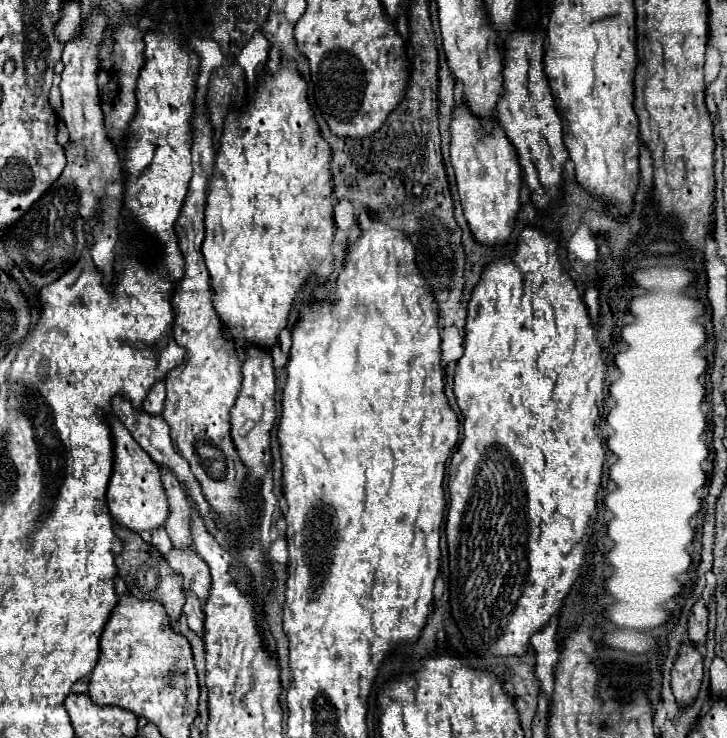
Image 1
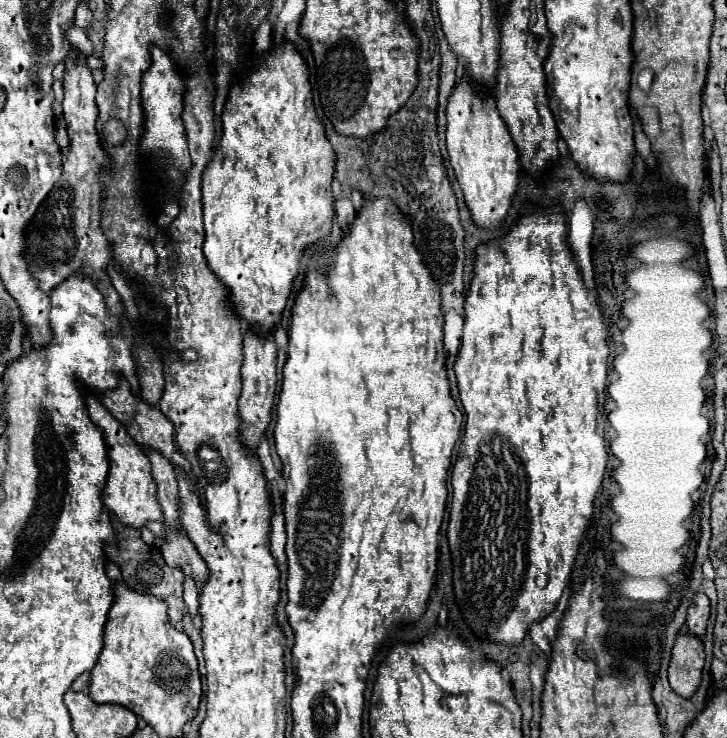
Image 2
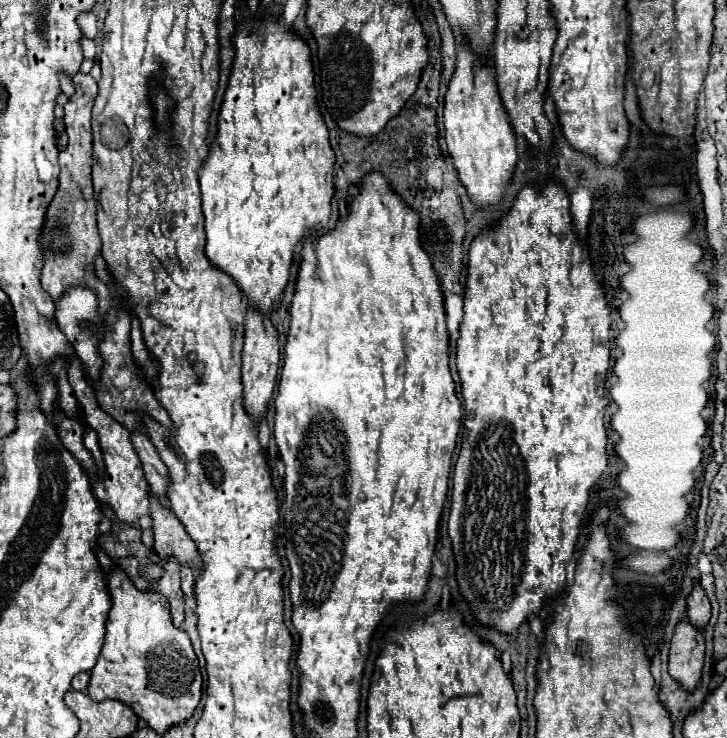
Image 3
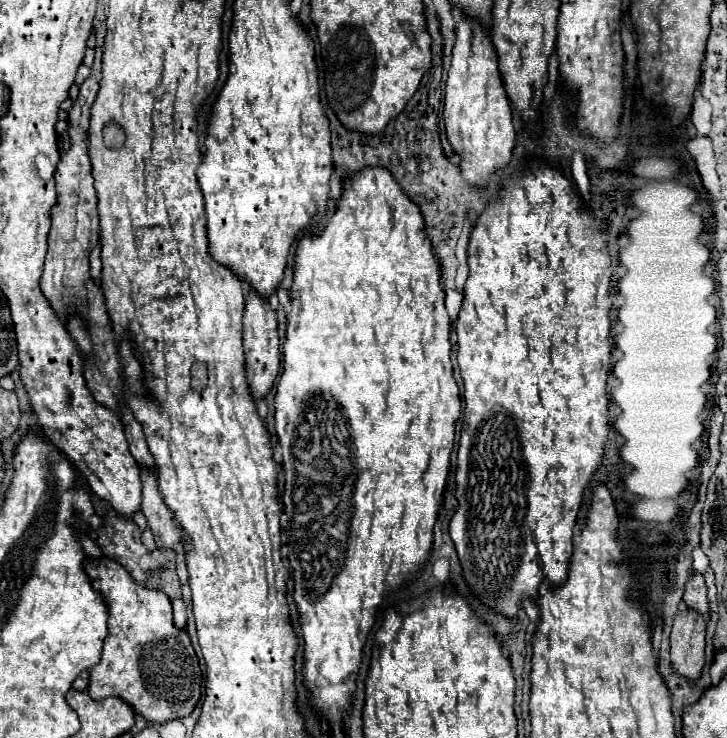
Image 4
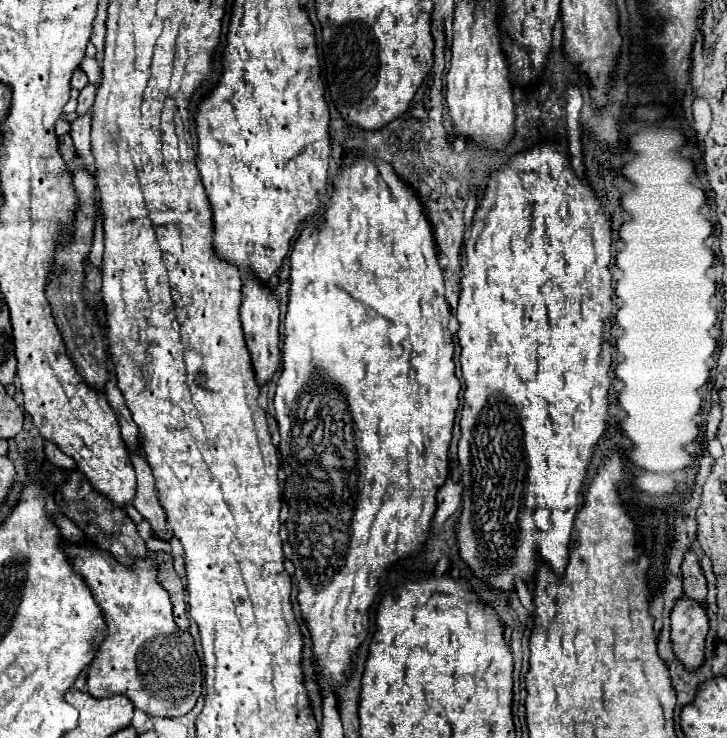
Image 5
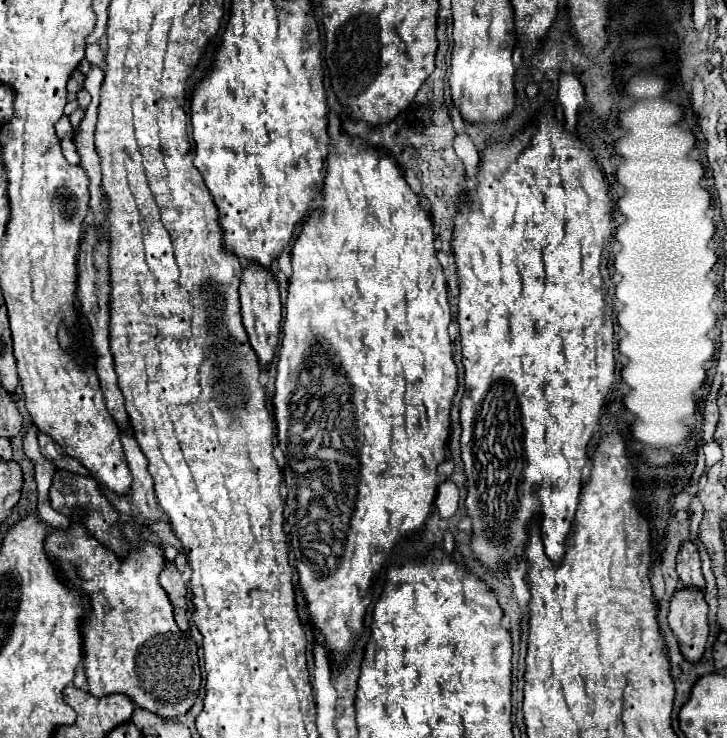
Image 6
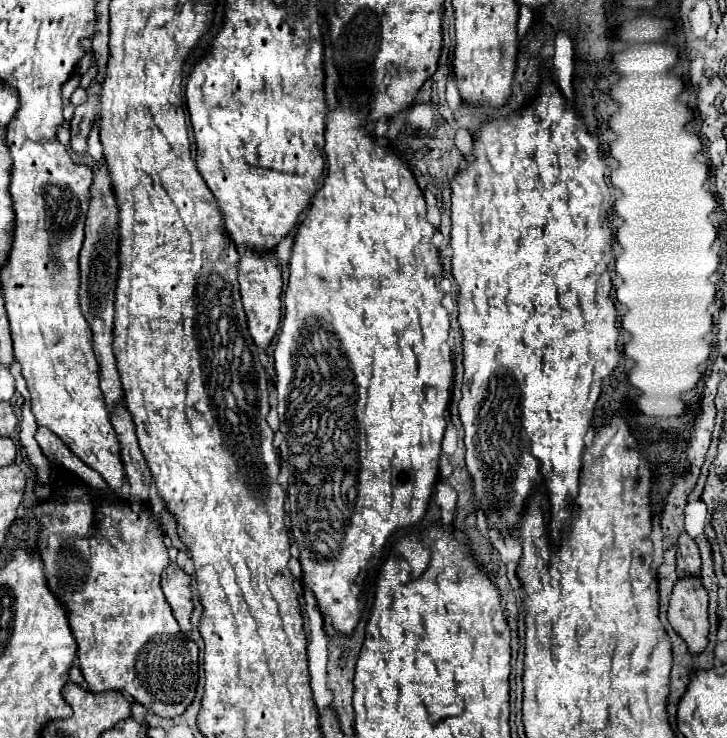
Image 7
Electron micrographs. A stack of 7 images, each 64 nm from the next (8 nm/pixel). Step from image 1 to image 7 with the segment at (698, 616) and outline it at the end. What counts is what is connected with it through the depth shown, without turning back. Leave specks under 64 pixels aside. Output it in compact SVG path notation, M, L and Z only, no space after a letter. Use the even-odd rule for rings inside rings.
M688 534L680 536L680 540L678 540L676 568L678 568L680 576L688 574L688 576L700 578L700 552L698 552L696 542Z

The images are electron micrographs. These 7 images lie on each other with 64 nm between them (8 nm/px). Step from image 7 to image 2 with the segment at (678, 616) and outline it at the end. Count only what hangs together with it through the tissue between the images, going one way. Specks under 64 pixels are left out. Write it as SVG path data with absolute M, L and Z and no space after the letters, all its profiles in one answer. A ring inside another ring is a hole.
M694 634L678 636L668 668L672 690L682 698L692 698L700 686L704 666L704 646Z

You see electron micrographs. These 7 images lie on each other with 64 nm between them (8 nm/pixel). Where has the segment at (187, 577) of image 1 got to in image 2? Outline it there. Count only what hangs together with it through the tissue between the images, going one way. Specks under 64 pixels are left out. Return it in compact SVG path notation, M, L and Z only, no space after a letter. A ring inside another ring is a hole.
M166 528L166 544L160 548L164 560L172 568L180 568L186 576L190 576L198 590L208 580L208 566L198 556L194 544L188 540L188 536L176 536L170 528Z

